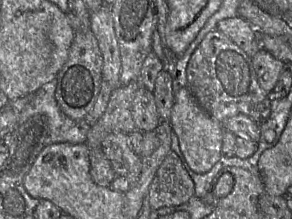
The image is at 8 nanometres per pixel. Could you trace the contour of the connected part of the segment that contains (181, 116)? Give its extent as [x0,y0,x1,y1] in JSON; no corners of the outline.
[170,87,224,173]

